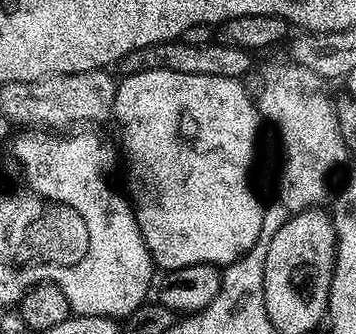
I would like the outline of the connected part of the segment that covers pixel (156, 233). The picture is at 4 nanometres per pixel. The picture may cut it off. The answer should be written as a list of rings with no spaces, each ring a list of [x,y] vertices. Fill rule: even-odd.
[[[141,71],[135,75],[125,76],[118,83],[116,89],[116,97],[114,98],[114,110],[112,112],[113,122],[118,122],[118,131],[122,134],[122,151],[126,154],[126,163],[130,168],[126,171],[126,187],[130,203],[133,204],[135,221],[139,223],[140,233],[144,237],[144,245],[148,245],[148,253],[153,259],[153,266],[160,269],[163,267],[163,272],[169,273],[179,271],[188,265],[196,265],[197,263],[212,263],[215,265],[229,265],[237,263],[243,255],[248,253],[248,249],[252,249],[252,245],[256,245],[256,241],[260,237],[260,229],[262,228],[262,212],[264,210],[263,200],[258,200],[254,196],[254,191],[250,188],[250,166],[254,163],[254,146],[258,143],[258,123],[260,124],[260,112],[256,106],[252,95],[246,92],[245,82],[242,79],[233,79],[232,77],[208,77],[207,75],[193,75],[192,73],[172,73],[171,71]]]

